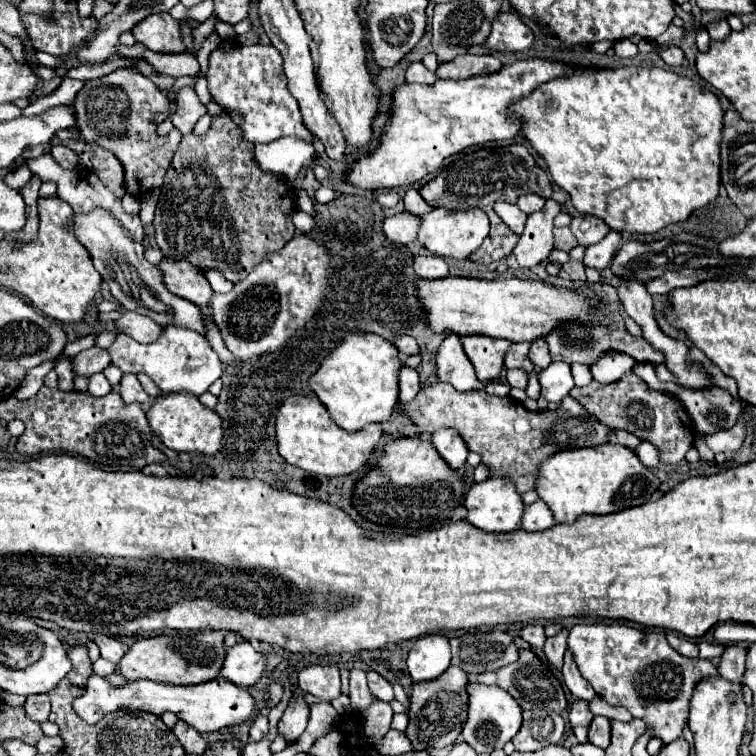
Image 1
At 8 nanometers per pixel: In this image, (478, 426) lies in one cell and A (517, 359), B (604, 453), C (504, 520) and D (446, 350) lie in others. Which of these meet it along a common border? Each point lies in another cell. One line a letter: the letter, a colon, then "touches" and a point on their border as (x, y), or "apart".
A: apart
B: touches (564, 450)
C: touches (508, 477)
D: touches (455, 387)

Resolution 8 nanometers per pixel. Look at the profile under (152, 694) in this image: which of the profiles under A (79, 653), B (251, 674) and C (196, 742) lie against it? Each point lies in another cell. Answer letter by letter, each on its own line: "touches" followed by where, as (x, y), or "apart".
A: touches (88, 680)
B: touches (234, 682)
C: touches (190, 726)

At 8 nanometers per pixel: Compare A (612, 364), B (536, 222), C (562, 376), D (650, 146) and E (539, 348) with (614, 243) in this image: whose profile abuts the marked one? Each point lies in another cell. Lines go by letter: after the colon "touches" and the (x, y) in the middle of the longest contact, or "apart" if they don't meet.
A: apart
B: apart
C: apart
D: touches (617, 230)
E: apart

